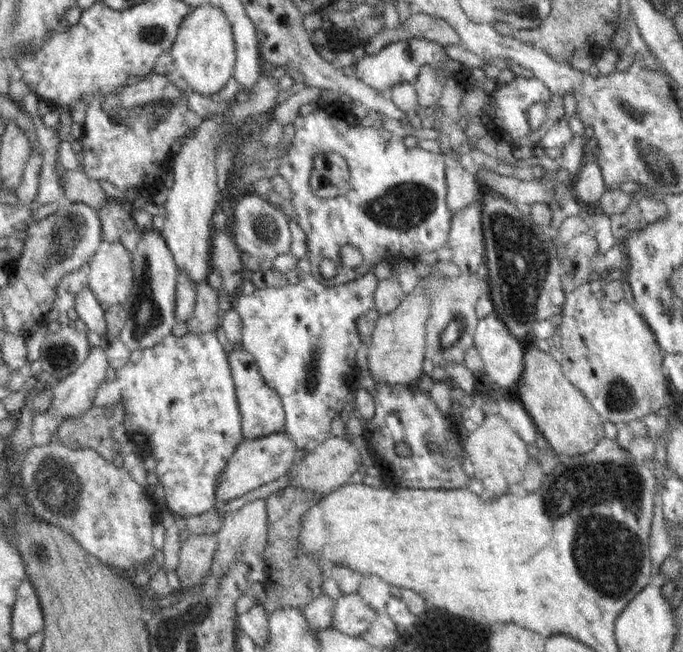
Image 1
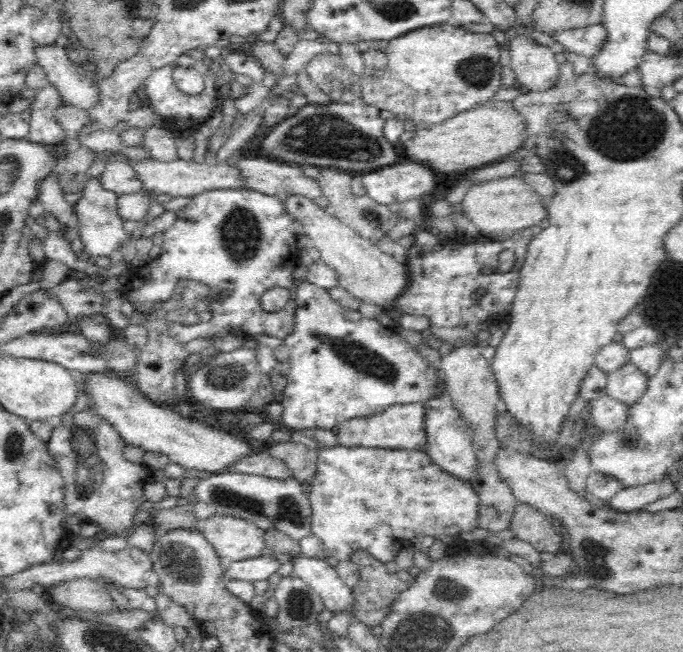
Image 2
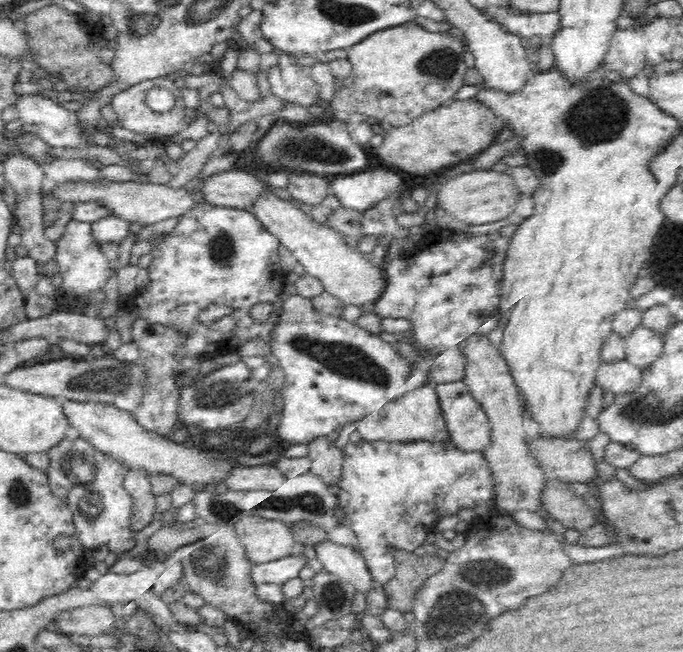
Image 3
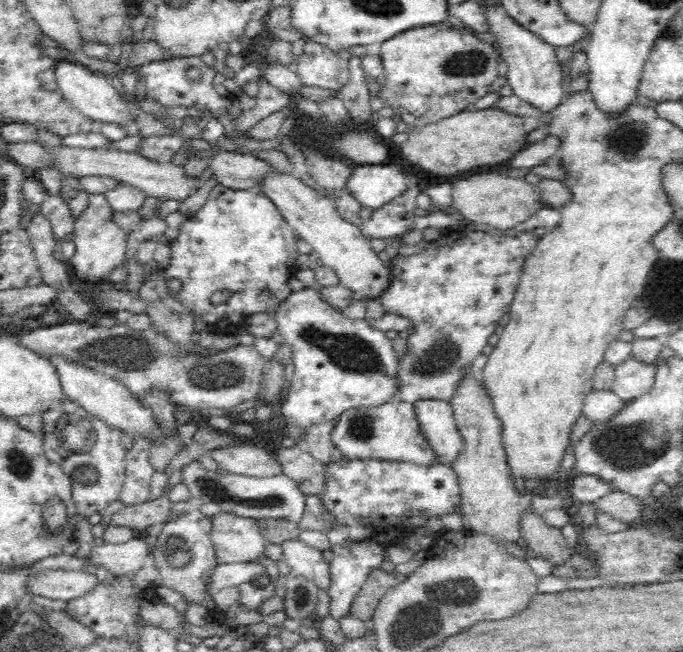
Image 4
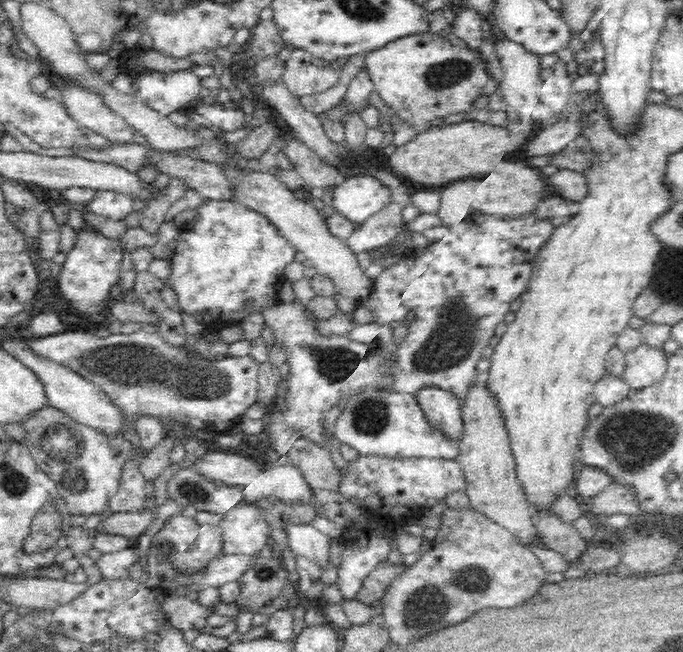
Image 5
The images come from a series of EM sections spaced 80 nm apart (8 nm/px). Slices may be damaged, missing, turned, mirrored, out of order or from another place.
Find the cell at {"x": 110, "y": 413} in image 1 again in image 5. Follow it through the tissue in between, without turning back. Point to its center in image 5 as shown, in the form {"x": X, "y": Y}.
{"x": 376, "y": 584}

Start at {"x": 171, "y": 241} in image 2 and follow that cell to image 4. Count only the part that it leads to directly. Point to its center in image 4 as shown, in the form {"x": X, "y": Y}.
{"x": 238, "y": 242}

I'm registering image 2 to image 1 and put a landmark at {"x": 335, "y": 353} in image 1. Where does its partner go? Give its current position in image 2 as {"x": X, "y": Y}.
{"x": 366, "y": 339}

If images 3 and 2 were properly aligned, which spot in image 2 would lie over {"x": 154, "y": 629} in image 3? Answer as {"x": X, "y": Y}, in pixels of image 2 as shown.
{"x": 117, "y": 618}

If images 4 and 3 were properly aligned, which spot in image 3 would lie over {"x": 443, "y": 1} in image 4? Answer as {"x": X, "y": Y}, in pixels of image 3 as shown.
{"x": 404, "y": 1}

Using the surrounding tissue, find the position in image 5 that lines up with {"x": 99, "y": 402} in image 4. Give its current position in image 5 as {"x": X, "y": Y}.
{"x": 90, "y": 413}

